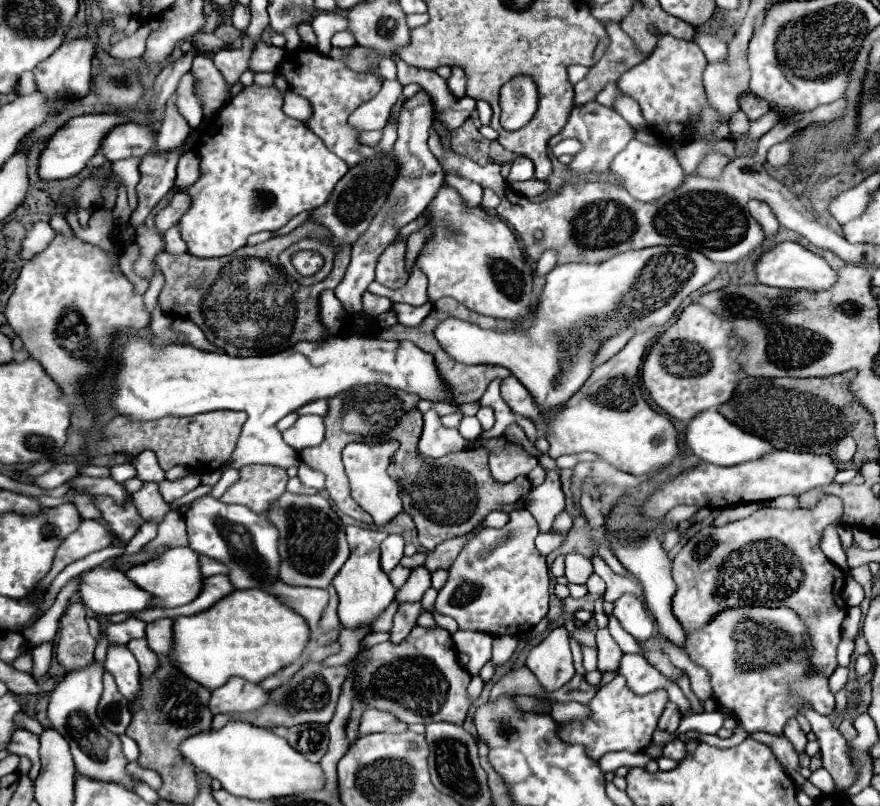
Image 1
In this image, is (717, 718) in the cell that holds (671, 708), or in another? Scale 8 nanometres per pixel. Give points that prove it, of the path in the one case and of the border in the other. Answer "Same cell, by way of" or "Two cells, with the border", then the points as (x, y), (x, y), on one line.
Two cells, with the border (676, 733), (683, 715)

